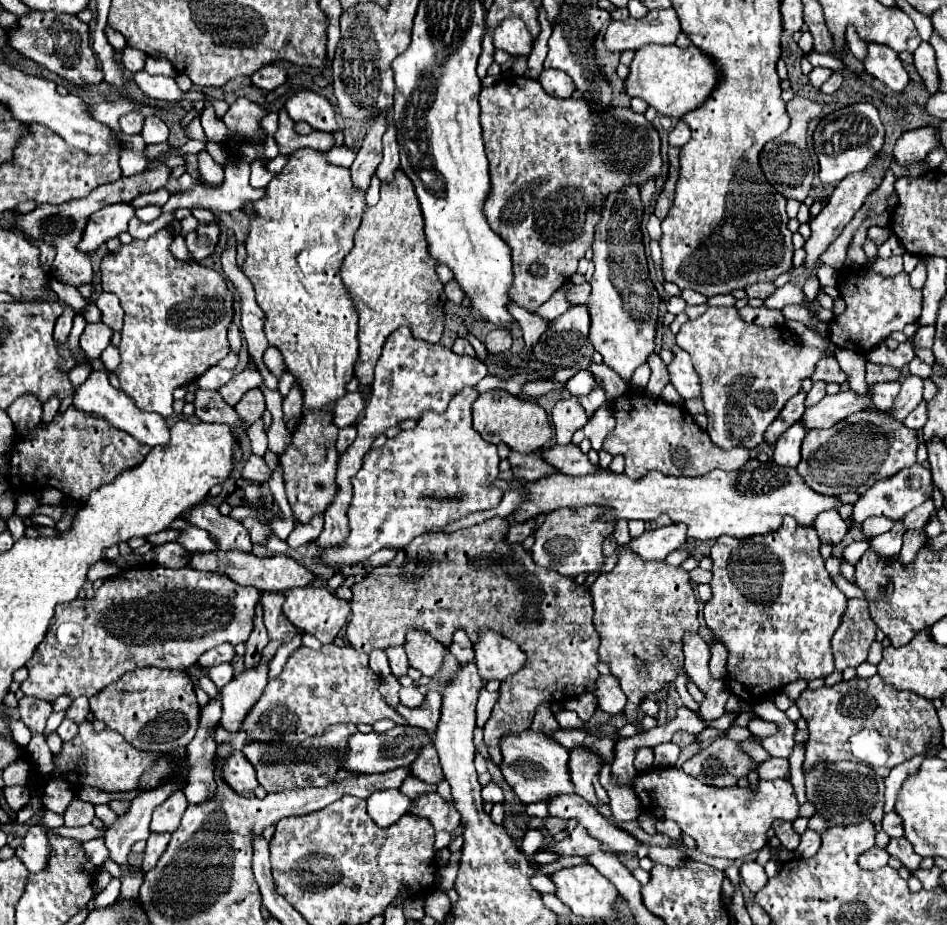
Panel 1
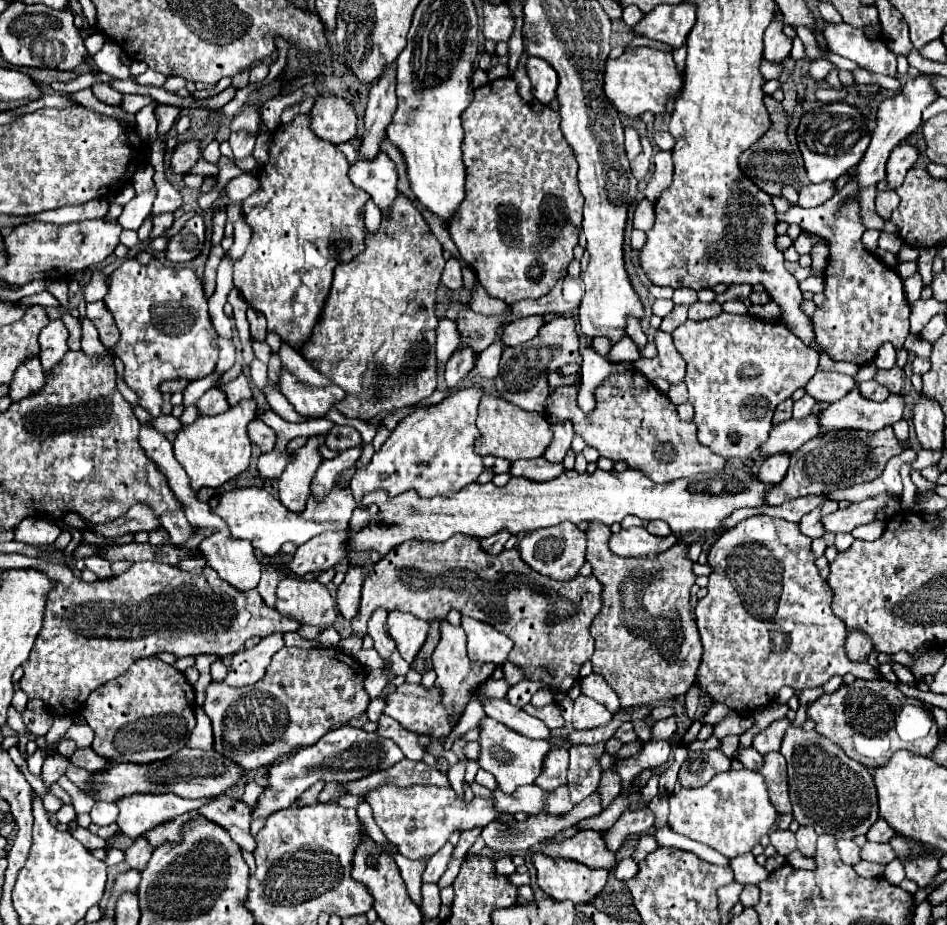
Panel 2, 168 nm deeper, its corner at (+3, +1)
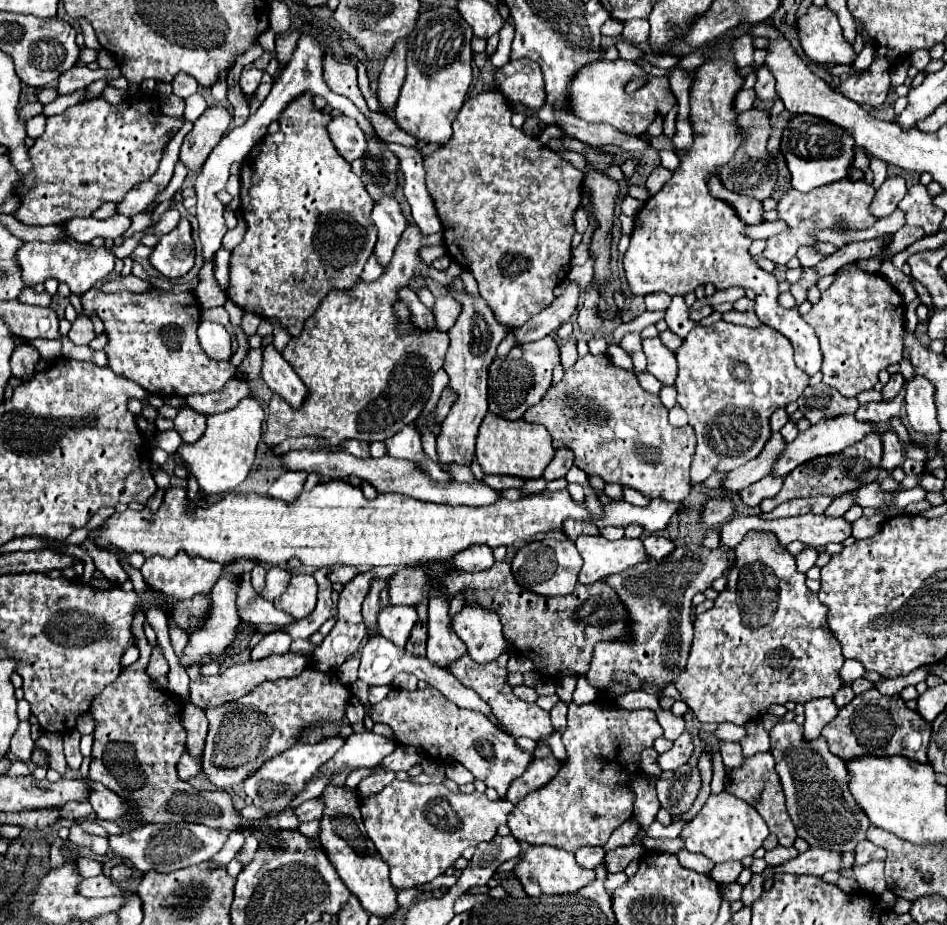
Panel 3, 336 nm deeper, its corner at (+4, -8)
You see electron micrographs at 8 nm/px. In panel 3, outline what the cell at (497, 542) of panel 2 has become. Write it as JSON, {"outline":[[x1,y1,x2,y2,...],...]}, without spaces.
{"outline":[[468,547,454,555,454,567,460,571,484,571,494,565,492,549,490,547]]}

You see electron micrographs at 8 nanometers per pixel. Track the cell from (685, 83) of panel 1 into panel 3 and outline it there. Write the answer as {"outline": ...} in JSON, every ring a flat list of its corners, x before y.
{"outline":[[600,59,600,61,588,63,588,67,582,67,576,73,572,87,568,87,568,105,566,105,568,113,574,117,580,117,588,123,608,123,622,133,640,137,642,133,646,133,648,125,658,115,664,117,676,105,676,97,674,97,666,77,648,77,648,83,644,87,640,87,636,93,628,95,624,91,624,87,632,75,644,75,644,71,632,61]]}

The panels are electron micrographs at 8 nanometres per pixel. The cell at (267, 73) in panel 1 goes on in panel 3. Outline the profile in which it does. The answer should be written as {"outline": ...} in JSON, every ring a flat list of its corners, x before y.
{"outline":[[250,67,250,69,244,69,240,73,240,87,246,95,252,95,256,91,256,87,260,85,260,79,262,79,262,71,256,69,256,67]]}

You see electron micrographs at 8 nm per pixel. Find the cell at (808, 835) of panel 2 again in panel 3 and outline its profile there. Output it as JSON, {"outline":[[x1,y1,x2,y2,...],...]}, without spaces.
{"outline":[[810,847,806,853,800,853,788,863,772,867,774,873,794,873,794,875,814,875,822,877,828,871,840,871,840,853]]}

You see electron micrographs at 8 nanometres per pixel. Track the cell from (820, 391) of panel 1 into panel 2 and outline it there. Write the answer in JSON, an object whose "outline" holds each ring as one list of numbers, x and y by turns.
{"outline":[[805,394,801,400,795,402,795,406,793,406,793,418,807,416,813,410,813,406,815,406,815,400,809,394]]}

